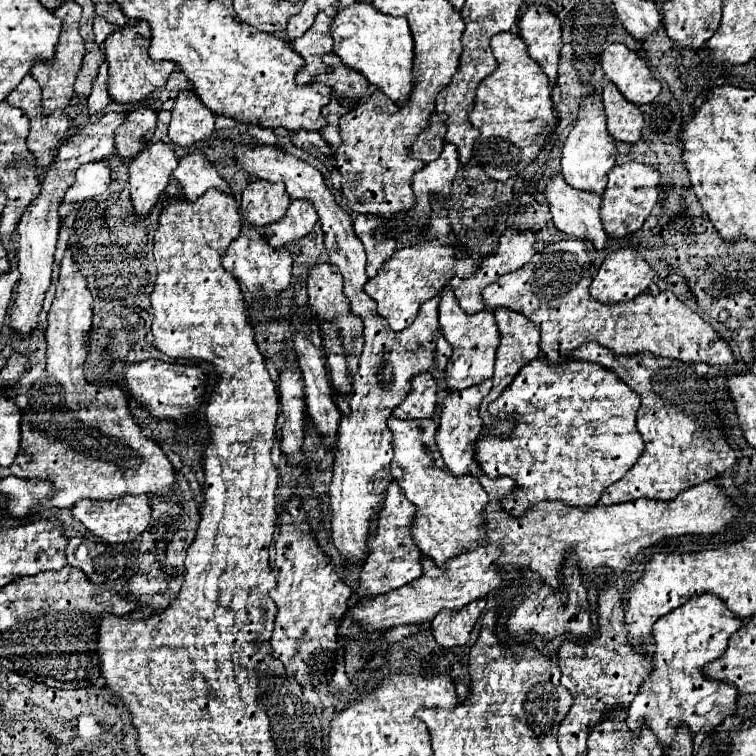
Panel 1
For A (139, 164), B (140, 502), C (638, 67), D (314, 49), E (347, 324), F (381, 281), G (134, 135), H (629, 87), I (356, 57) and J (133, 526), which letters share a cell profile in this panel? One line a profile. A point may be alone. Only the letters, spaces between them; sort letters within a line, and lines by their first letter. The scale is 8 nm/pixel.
A
B J
C H
D
E
F
G
I

